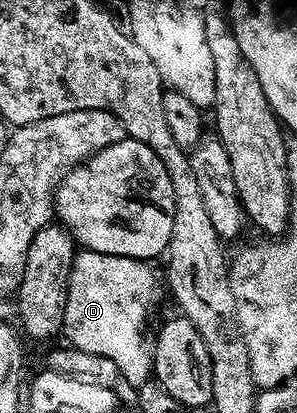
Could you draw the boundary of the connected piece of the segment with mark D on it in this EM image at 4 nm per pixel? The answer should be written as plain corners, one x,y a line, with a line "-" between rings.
83,248
75,252
74,261
70,265
68,299
64,307
61,336
70,340
67,341
69,348
100,355
104,359
112,359
120,375
124,375
124,379
128,379
128,383
135,387
143,385
152,377
152,353
148,348
148,337
146,341
146,316
158,301
160,273
150,265
153,264
149,260
140,257
104,255

